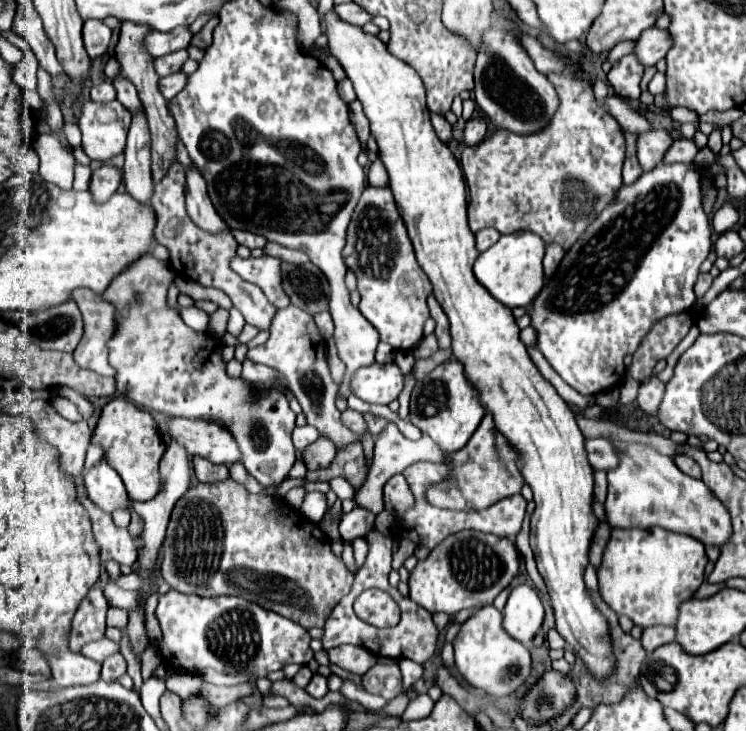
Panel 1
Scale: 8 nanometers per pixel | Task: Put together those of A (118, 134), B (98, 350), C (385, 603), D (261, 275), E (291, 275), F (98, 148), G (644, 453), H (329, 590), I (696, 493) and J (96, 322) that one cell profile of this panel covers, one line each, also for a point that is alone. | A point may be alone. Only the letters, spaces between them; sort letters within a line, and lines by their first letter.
A F
B J
C
D
E
G I
H

